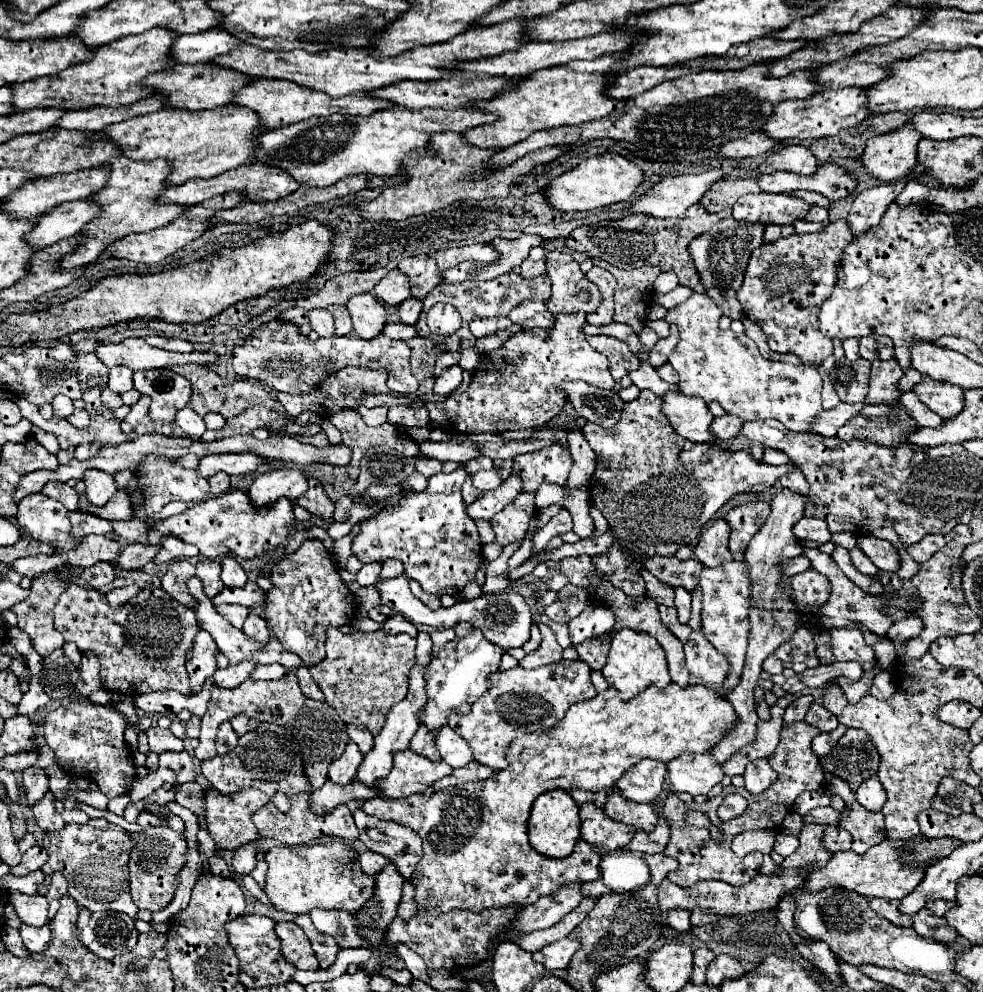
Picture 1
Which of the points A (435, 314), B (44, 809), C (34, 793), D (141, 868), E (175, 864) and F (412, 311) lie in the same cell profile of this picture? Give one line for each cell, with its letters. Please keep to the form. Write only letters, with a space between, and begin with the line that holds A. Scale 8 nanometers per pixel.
A
B
C
D E
F

